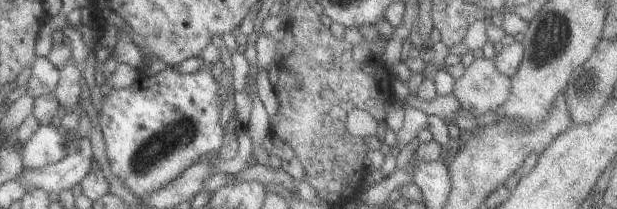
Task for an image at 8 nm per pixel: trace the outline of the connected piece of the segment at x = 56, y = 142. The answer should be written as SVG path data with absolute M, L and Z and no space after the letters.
M41 125L18 150L21 165L25 168L41 168L63 159L68 150L68 137L61 130L49 125Z

